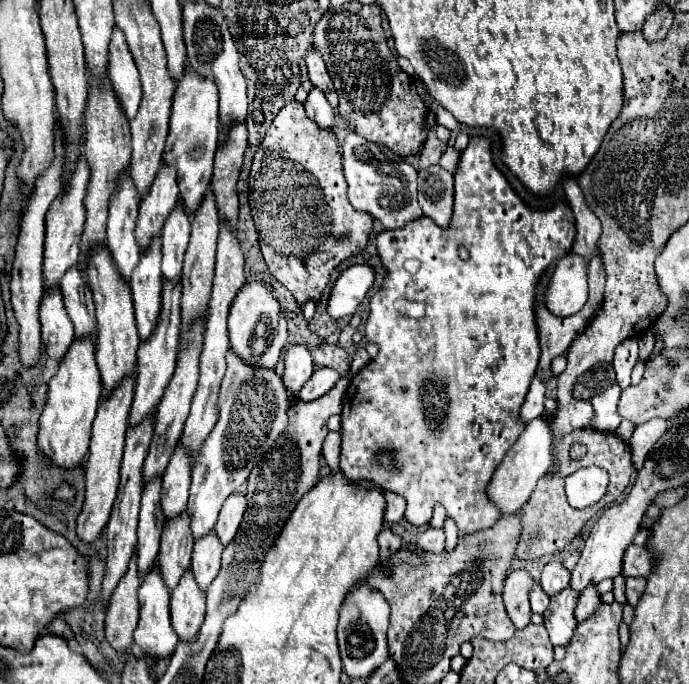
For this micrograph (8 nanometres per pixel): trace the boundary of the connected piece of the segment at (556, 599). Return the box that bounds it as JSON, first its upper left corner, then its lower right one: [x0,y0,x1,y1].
[544,586,578,646]

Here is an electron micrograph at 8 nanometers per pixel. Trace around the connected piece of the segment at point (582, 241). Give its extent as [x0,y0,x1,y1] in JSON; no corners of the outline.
[564,178,602,262]

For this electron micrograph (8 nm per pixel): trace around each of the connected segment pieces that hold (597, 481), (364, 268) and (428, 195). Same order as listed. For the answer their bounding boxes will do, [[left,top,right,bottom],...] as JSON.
[[566,466,608,508],[328,264,376,318],[418,166,454,228]]

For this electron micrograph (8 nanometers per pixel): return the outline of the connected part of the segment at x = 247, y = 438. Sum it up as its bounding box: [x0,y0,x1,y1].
[188,350,290,538]

